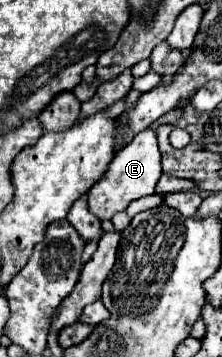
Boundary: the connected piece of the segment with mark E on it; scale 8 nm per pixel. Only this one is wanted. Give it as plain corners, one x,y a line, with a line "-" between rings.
145,128
131,140
131,144
127,144
115,154
105,178
99,180
89,190
87,204
89,204
91,214
95,214
101,222
111,220
113,214
123,212
129,206
129,202
155,194
155,184
159,176
161,176
161,152
157,146
157,132
151,128

